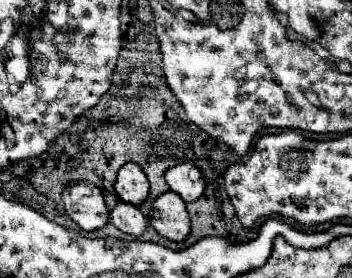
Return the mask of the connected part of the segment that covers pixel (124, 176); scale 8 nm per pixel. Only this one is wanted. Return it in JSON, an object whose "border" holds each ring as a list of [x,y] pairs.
{"border":[[[127,162],[119,174],[117,174],[117,182],[115,182],[115,192],[123,202],[129,202],[133,206],[139,206],[147,194],[149,194],[149,182],[147,176],[143,174],[143,170],[133,164]]]}

